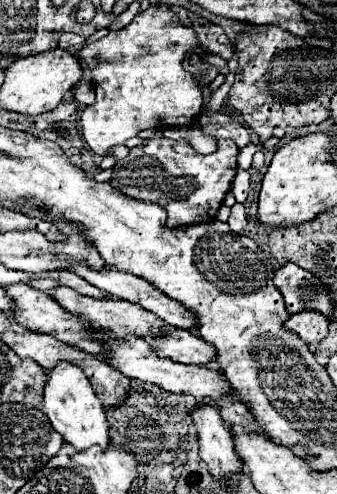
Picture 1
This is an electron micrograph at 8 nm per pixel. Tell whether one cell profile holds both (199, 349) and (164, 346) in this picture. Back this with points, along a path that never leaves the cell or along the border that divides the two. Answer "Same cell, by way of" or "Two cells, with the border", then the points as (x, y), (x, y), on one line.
Same cell, by way of (182, 346)

